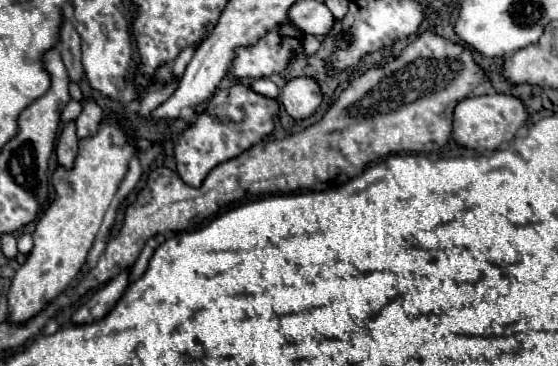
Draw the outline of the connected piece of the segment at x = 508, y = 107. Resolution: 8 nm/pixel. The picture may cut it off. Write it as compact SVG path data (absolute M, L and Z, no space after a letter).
M487 93L481 97L463 99L455 105L455 121L453 121L453 139L455 143L473 149L473 151L495 151L501 143L509 143L515 137L515 131L525 125L527 111L525 105L511 95Z

